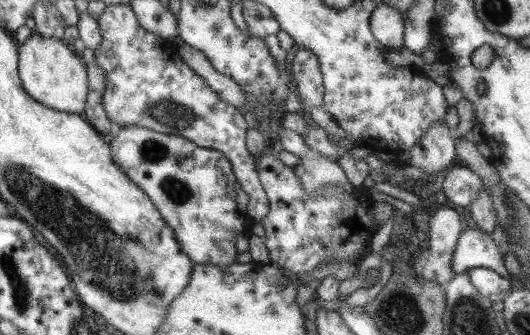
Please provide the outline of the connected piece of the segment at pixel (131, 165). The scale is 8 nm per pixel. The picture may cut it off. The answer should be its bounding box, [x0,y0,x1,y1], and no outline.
[111,127,254,268]

